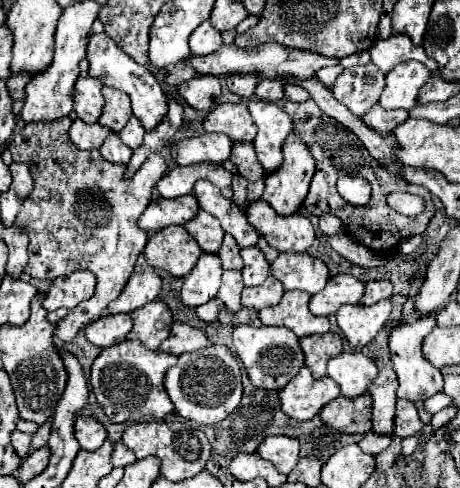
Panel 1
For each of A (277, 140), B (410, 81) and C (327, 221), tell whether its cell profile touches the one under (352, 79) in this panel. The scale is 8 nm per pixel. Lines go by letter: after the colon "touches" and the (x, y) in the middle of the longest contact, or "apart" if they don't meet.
A: apart
B: touches (383, 89)
C: apart

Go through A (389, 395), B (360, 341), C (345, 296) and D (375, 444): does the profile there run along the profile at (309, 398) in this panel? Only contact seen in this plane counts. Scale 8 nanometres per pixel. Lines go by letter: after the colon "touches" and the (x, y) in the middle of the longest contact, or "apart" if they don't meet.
A: apart
B: apart
C: apart
D: apart

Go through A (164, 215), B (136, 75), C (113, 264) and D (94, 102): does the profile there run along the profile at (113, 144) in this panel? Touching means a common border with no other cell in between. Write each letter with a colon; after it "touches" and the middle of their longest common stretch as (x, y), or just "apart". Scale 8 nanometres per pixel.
A: apart
B: apart
C: touches (110, 161)
D: apart

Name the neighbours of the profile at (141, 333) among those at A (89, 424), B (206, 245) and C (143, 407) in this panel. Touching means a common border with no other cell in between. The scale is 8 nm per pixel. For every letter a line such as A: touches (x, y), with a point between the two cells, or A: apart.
A: apart
B: apart
C: touches (142, 344)

